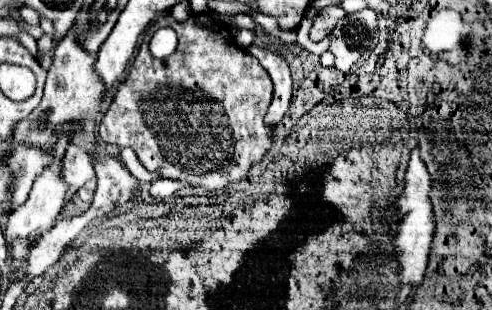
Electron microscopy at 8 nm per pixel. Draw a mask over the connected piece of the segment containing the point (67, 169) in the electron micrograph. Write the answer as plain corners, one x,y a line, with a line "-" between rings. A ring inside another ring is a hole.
69,145
65,155
63,155
63,163
61,163
61,175
63,179
67,181
69,185
69,191
67,191
67,203
71,201
71,197
89,181
95,177
95,171
93,171
93,165
91,165
91,159
89,155
77,147
77,145

